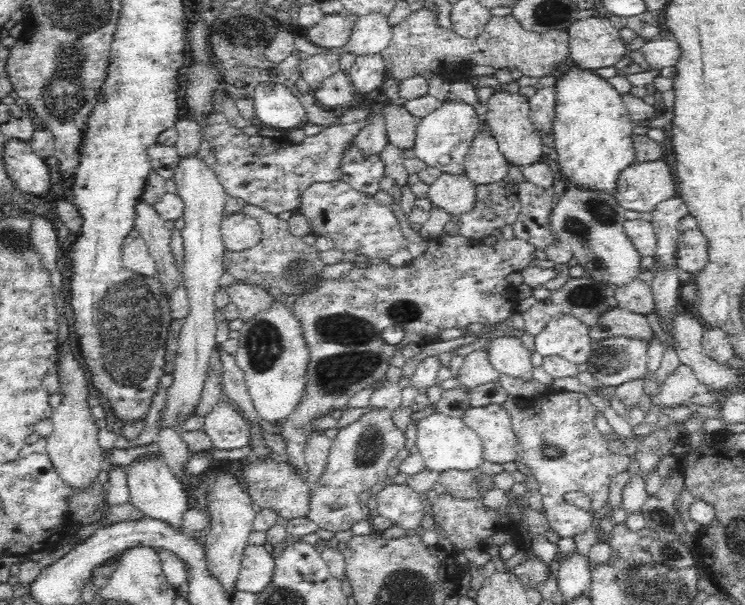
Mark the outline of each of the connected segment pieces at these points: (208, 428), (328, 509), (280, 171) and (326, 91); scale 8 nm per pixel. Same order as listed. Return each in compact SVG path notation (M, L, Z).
M218 401L204 422L203 431L218 450L239 450L250 444L248 423L224 401Z
M370 407L370 411L364 413L356 421L339 430L336 438L332 439L330 452L326 458L324 472L320 478L312 484L309 498L309 508L306 517L318 525L322 530L338 533L350 531L351 527L365 518L367 509L358 503L358 496L362 492L372 488L374 484L387 480L393 473L390 462L402 448L405 447L405 433L392 422L392 411L389 409L376 409Z
M223 113L210 116L201 136L197 156L216 173L227 196L242 198L248 205L260 206L278 215L296 212L301 196L316 183L342 180L343 154L355 144L355 138L370 124L370 116L354 124L332 126L316 136L308 136L295 144L285 137L248 136L227 122Z
M340 70L324 80L322 88L313 94L313 99L322 106L322 109L326 108L326 111L330 108L332 111L340 112L350 107L350 102L356 94L348 72Z

